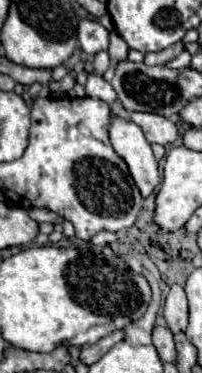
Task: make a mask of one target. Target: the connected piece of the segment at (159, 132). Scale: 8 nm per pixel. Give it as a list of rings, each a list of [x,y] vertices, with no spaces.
[[[124,108],[120,110],[112,110],[116,116],[120,118],[126,118],[126,120],[132,120],[136,122],[142,130],[144,130],[144,136],[148,142],[156,142],[156,144],[172,144],[176,138],[178,138],[178,128],[174,122],[170,122],[168,118],[164,116],[158,116],[158,114],[144,114],[144,112],[128,112]]]

